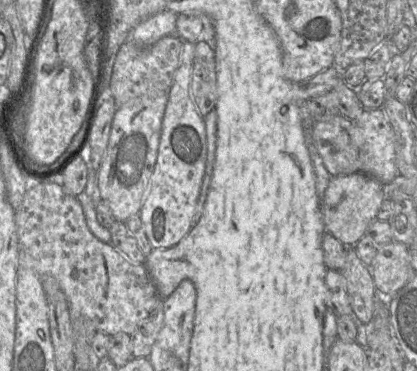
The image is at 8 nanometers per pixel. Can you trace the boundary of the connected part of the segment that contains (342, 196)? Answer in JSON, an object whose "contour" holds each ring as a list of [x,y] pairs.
{"contour":[[[362,173],[332,177],[320,205],[326,232],[332,234],[345,247],[354,247],[377,219],[384,199],[384,185],[373,177]]]}

